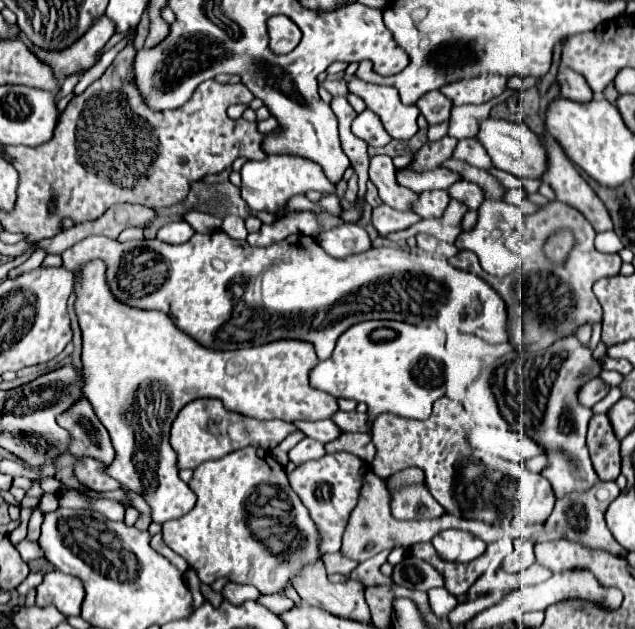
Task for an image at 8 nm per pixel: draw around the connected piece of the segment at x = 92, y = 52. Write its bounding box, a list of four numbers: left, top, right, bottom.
[18,16,116,82]

